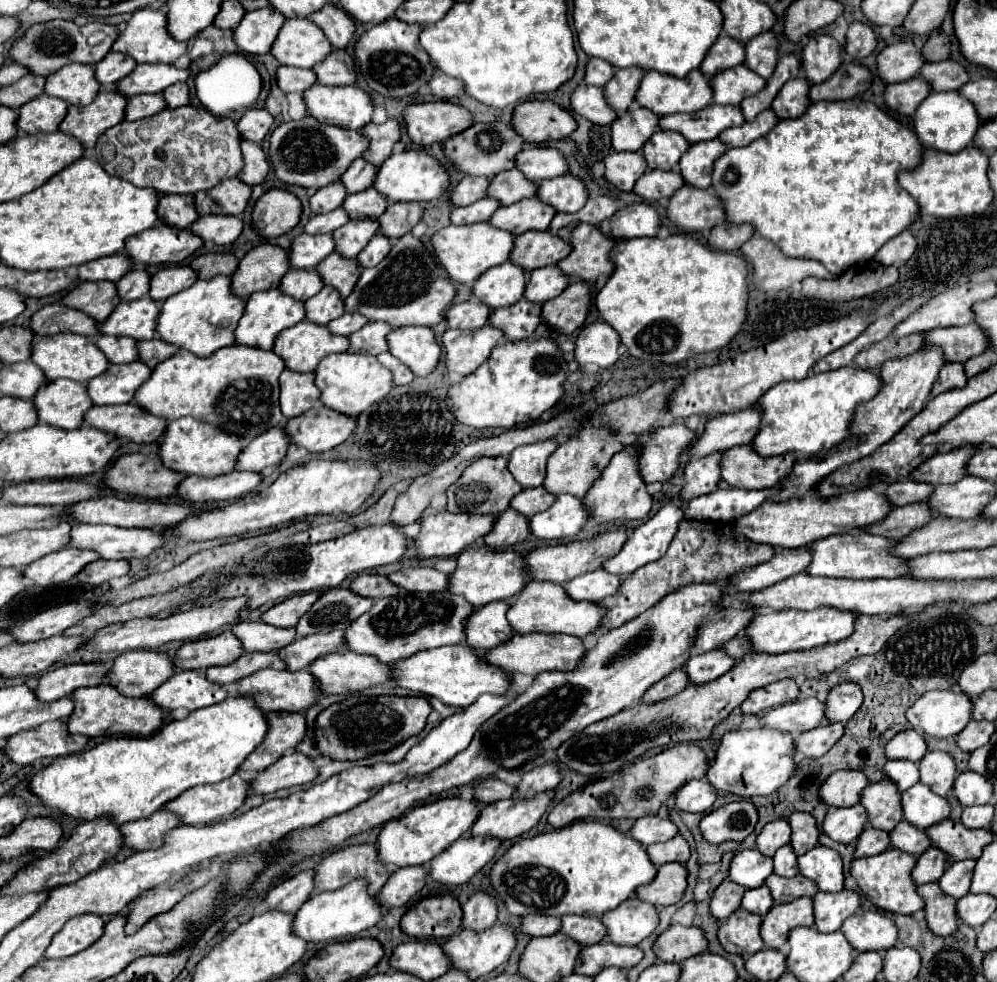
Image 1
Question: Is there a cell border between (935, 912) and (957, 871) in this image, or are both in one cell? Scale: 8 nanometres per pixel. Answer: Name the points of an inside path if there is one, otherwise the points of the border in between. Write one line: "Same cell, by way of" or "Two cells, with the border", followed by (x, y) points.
Two cells, with the border (937, 882), (940, 885), (940, 888), (946, 894), (949, 894), (951, 897), (958, 899)

